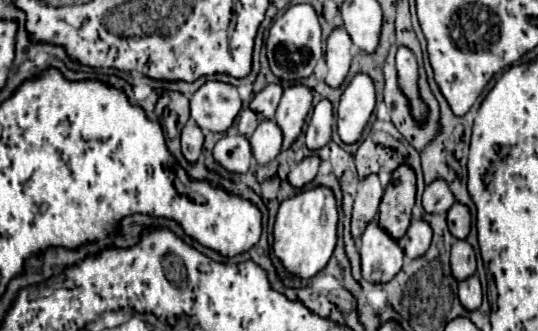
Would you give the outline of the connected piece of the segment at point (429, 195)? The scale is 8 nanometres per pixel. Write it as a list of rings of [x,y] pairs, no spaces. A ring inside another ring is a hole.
[[[434,180],[432,184],[428,184],[422,196],[424,210],[436,214],[446,214],[454,202],[456,200],[452,196],[452,190],[448,188],[448,184],[444,184],[444,180]]]

